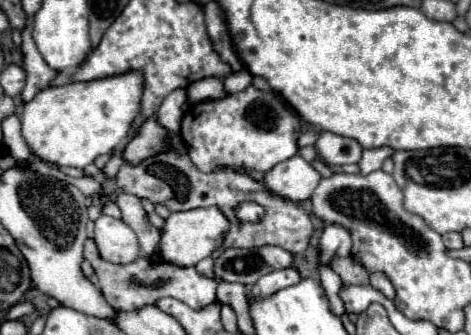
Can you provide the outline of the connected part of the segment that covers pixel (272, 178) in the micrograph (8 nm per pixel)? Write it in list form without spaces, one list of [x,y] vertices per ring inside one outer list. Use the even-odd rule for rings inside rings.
[[[294,155],[278,163],[262,179],[262,183],[272,195],[278,195],[294,203],[302,203],[310,199],[318,181],[320,181],[320,173],[300,155]]]

